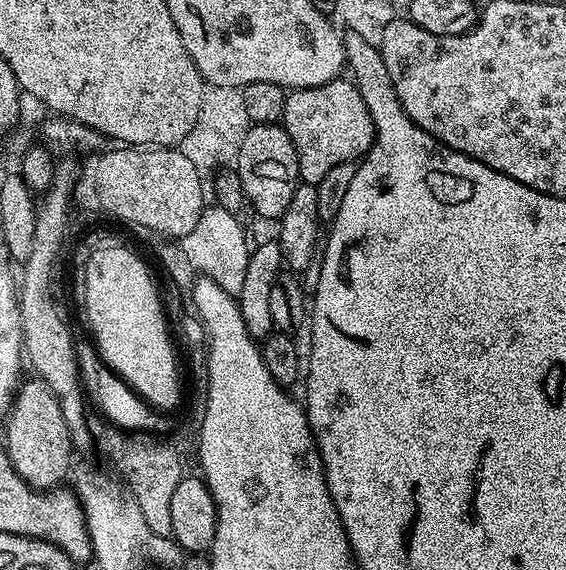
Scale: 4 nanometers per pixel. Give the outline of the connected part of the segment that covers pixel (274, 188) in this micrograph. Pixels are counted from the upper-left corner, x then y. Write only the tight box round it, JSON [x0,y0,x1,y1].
[237,124,301,219]

